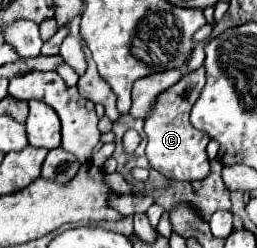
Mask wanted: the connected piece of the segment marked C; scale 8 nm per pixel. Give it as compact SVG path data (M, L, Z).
M197 69L193 73L185 73L179 83L175 83L169 91L163 91L157 97L157 103L145 119L145 133L147 133L147 159L153 169L157 169L167 179L175 181L199 181L209 175L209 159L207 159L207 143L211 141L209 135L197 131L189 123L189 111L197 101L201 89L205 85L205 69Z

